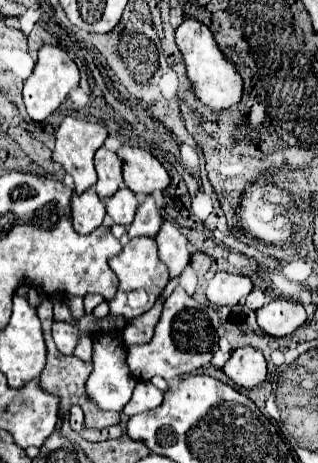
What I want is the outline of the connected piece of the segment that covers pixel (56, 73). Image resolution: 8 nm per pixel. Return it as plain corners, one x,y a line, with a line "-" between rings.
42,46
38,52
36,68
34,68
32,76
24,82
24,104
26,104
28,116
34,122
46,120
54,110
58,110
58,106
66,100
68,92
78,86
78,82
80,82
80,72
78,72
78,66
74,64
74,60
62,48

